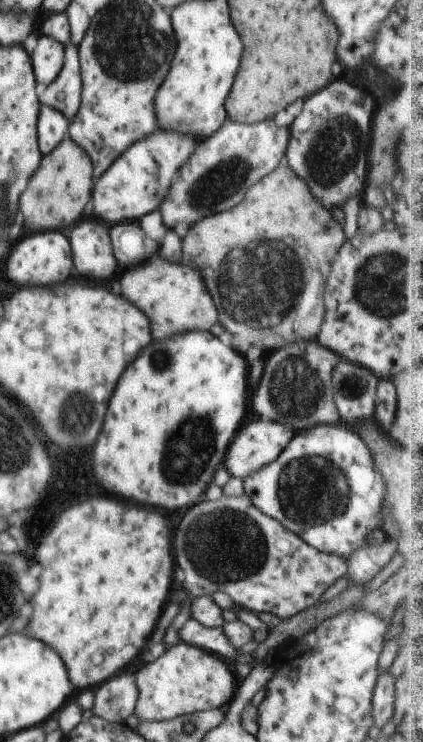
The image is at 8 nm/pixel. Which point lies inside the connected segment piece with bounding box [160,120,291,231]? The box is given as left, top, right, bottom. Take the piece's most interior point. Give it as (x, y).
(219, 171)

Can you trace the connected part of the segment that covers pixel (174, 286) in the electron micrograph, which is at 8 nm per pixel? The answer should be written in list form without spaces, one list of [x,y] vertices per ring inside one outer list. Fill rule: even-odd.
[[[158,260],[124,272],[120,278],[120,294],[146,312],[154,338],[174,336],[182,330],[206,332],[220,322],[216,304],[204,284],[202,274],[181,262]]]

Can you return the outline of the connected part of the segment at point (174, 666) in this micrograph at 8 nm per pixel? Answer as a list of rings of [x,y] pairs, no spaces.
[[[180,641],[158,660],[136,672],[134,682],[138,688],[138,702],[135,715],[139,722],[152,722],[215,708],[225,709],[234,696],[235,677],[231,664],[218,654]]]

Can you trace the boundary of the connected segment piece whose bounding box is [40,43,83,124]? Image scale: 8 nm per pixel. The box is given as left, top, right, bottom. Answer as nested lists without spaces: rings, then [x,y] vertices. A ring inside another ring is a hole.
[[[65,44],[64,64],[52,84],[48,84],[40,96],[40,102],[62,112],[68,124],[74,122],[80,110],[82,92],[81,68],[77,46]]]

